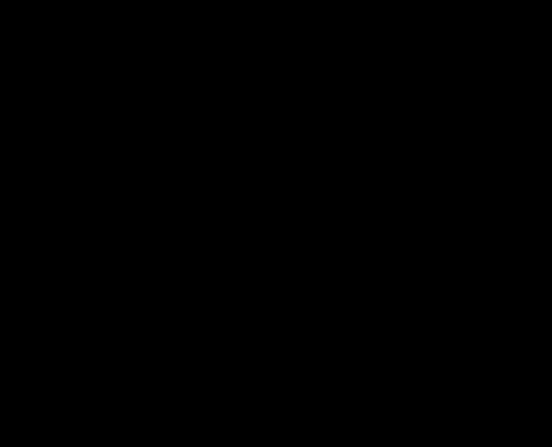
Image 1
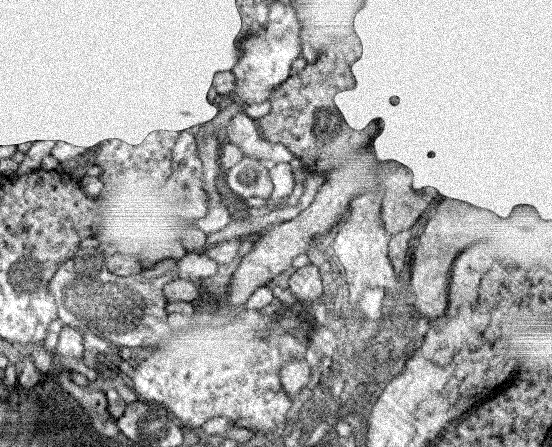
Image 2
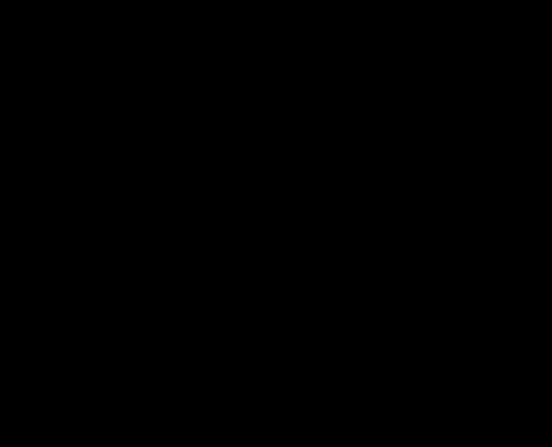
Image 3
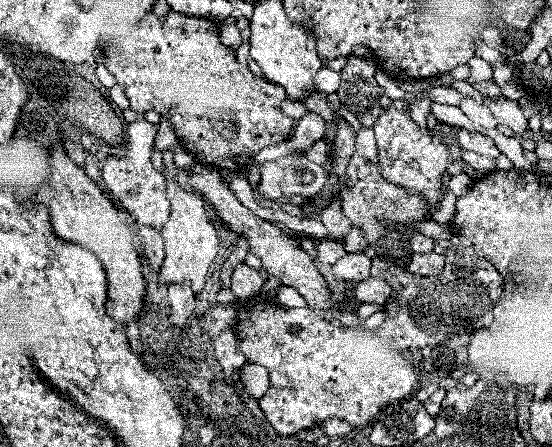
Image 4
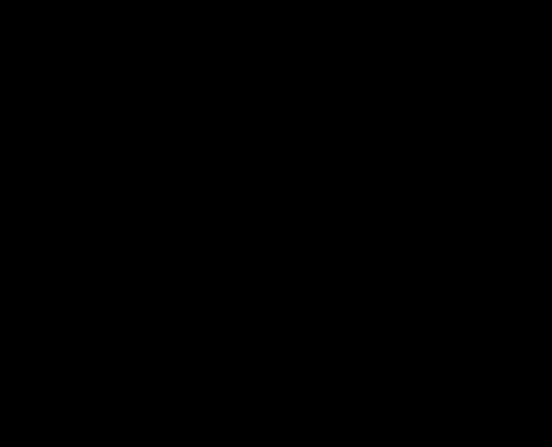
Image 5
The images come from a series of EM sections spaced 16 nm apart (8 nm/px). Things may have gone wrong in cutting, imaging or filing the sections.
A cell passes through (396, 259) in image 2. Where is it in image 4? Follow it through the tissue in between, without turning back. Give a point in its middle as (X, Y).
(152, 238)

